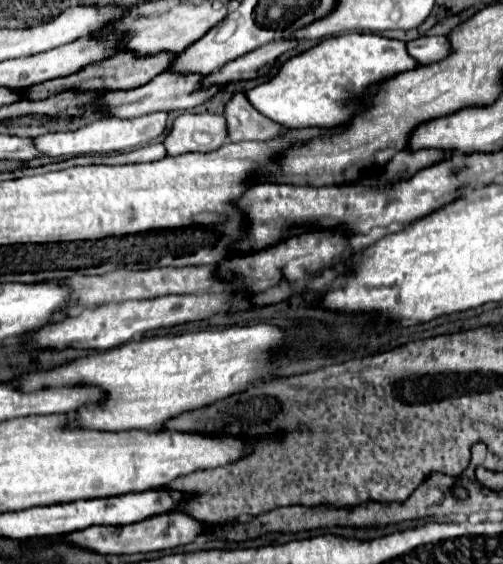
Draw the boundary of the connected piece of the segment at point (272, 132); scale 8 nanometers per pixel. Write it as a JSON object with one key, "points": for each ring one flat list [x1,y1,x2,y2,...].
{"points":[[244,93,232,95,232,99,224,105,224,117,228,125,228,141,270,141,278,137,282,125,266,119,258,113]]}

